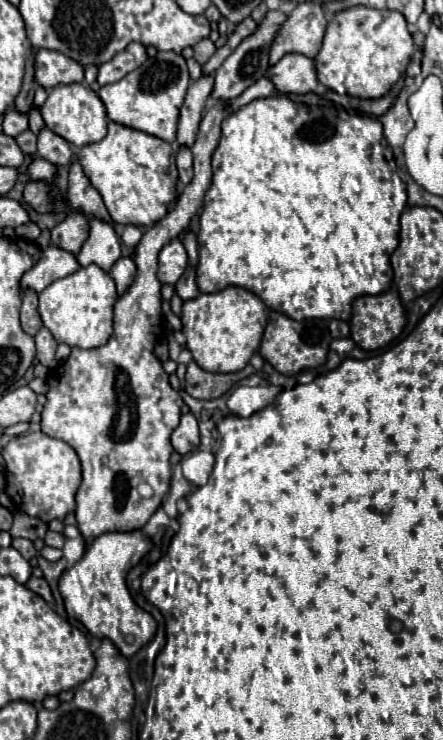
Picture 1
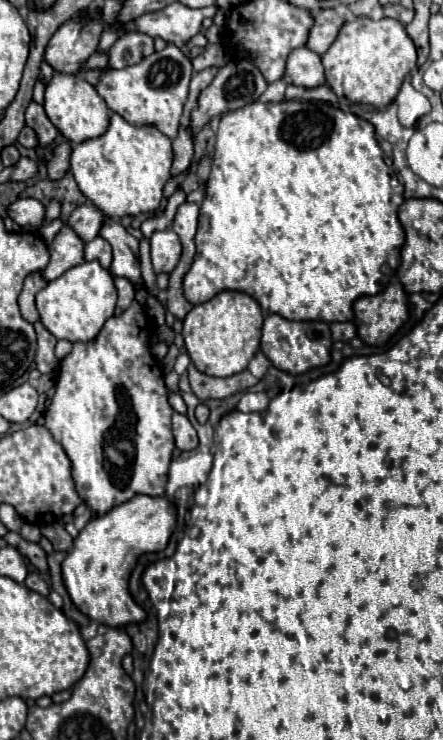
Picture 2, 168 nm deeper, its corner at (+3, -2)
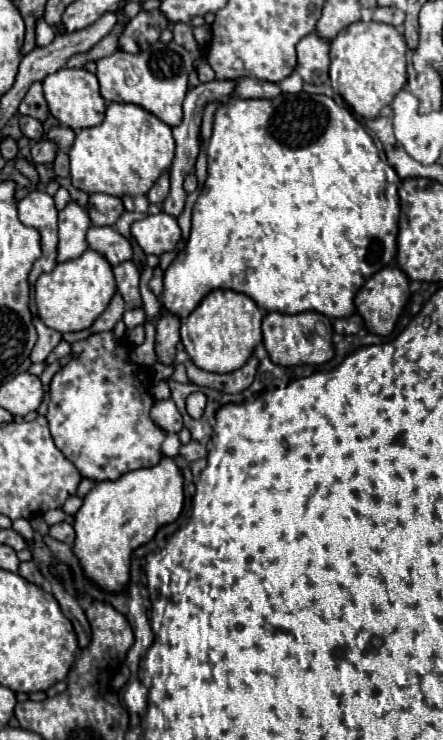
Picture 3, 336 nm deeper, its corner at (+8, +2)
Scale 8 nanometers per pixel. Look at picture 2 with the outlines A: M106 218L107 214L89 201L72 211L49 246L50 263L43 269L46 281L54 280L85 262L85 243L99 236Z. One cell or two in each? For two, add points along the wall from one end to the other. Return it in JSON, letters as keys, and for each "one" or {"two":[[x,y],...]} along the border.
{"A":{"two":[[65,223],[75,233],[84,243]]}}

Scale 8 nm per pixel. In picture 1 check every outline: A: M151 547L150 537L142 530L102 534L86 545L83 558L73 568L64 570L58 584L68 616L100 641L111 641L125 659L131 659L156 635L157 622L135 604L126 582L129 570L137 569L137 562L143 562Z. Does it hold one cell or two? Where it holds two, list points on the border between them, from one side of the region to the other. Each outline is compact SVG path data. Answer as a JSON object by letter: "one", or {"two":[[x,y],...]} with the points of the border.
{"A":"one"}

